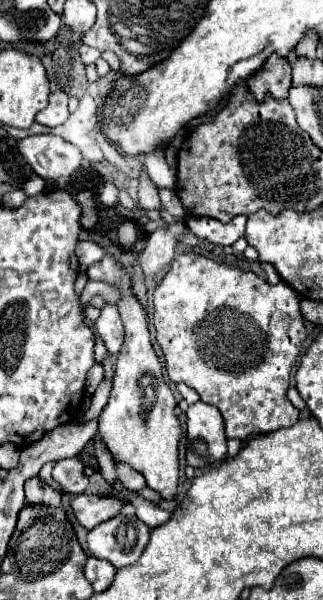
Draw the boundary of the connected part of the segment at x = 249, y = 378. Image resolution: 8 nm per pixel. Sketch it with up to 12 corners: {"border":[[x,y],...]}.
{"border":[[192,252],[154,290],[168,378],[228,438],[294,426],[296,290]]}

